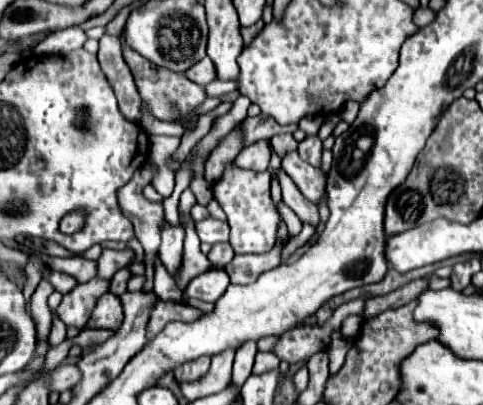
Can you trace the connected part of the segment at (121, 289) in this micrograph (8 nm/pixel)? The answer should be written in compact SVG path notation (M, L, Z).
M126 268L118 270L118 272L112 276L112 280L110 280L110 292L116 294L116 296L124 294L124 292L126 292L126 282L128 282L128 278L130 278L130 270L126 270Z

